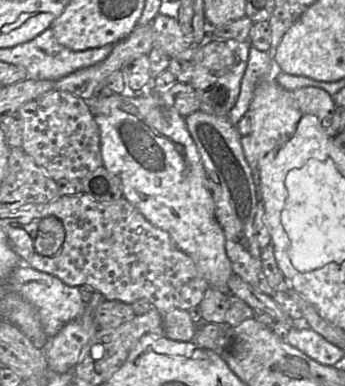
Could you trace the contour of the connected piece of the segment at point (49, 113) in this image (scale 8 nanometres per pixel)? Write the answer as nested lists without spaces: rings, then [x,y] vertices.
[[[50,91],[18,110],[23,123],[21,149],[53,180],[82,179],[103,166],[99,128],[86,101],[66,91]]]

